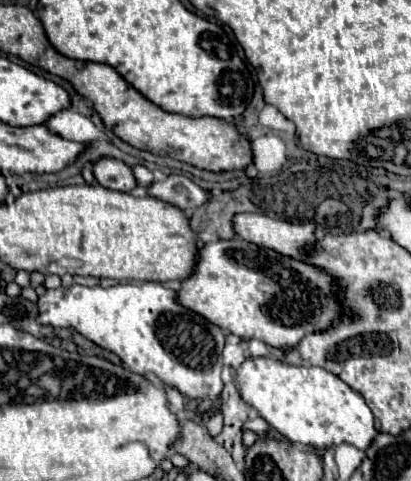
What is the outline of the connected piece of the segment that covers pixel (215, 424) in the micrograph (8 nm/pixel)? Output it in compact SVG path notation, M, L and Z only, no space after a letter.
M213 413L213 415L209 417L209 421L207 421L207 429L209 429L209 435L211 435L211 437L219 435L219 433L223 431L223 415L221 415L221 413Z

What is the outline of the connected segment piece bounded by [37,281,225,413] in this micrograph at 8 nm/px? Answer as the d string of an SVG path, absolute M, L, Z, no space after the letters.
M119 283L107 289L101 285L47 289L39 295L37 309L37 321L41 325L73 327L85 339L119 355L133 373L151 373L163 385L169 385L195 401L199 413L211 411L213 403L221 395L223 331L201 315L181 307L175 301L175 291L165 289L161 283Z

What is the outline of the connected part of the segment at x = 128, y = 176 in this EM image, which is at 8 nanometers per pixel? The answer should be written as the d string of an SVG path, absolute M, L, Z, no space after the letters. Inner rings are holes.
M101 157L93 163L93 175L99 185L115 191L131 191L137 181L131 173L131 167L113 157Z

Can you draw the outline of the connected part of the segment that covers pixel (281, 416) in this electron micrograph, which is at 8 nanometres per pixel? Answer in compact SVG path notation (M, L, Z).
M271 357L245 359L237 369L241 397L289 441L309 447L349 443L365 451L377 435L373 413L363 395L321 367L295 367Z

